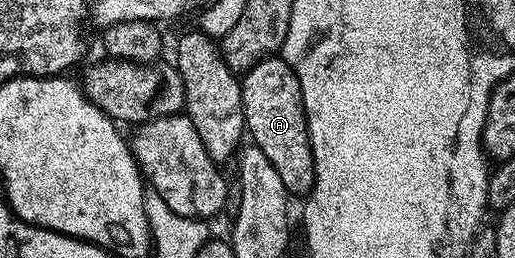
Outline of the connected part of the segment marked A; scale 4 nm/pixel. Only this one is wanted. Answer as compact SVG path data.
M281 55L261 60L241 77L242 109L246 115L246 132L253 147L264 154L280 174L280 182L287 193L309 197L314 190L314 155L310 135L306 129L306 111L302 101L300 82Z

